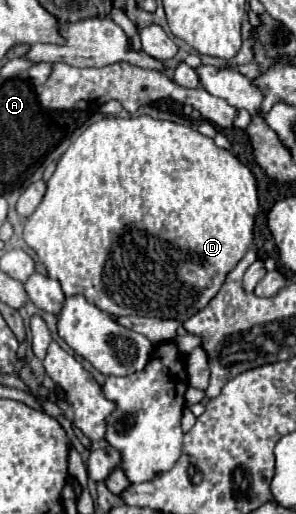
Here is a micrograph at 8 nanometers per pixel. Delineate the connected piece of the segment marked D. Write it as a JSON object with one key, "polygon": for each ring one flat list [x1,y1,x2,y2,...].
{"polygon":[[136,116,136,118,104,118,92,124,60,158,56,164,56,172,46,182,46,194,36,208,36,212,28,218,24,226,24,242,36,252,38,260,46,266,48,276,58,280,66,296,82,294,98,306,100,310,108,312,110,316,156,316,156,318,172,318,172,320,188,320,196,310,202,310,220,290,226,274,240,262,246,254,248,246,252,244,252,230,254,230,254,214,258,210,258,190,252,172,228,150,222,150,214,144,214,140,202,136,198,130,188,126,154,120,150,116]]}

